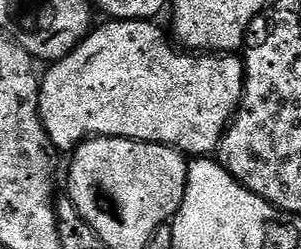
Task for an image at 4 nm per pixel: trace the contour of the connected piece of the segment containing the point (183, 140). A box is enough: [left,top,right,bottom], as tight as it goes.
[40,19,246,159]

